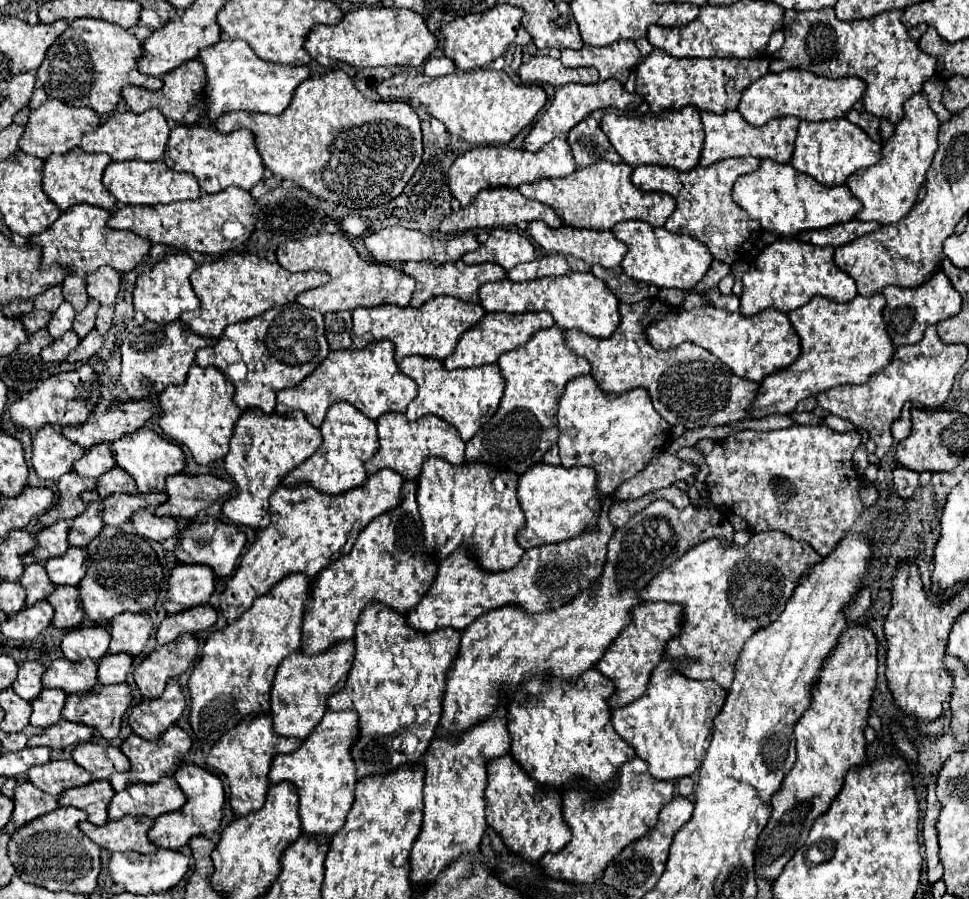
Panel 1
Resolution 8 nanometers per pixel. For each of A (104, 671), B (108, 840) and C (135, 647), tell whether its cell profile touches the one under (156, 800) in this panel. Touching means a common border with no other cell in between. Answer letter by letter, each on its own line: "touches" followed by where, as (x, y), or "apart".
A: apart
B: touches (131, 816)
C: apart

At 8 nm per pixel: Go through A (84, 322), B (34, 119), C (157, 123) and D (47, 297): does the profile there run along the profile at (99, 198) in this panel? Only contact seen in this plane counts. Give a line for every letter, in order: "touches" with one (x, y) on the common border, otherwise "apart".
A: apart
B: touches (62, 154)
C: touches (95, 152)
D: apart

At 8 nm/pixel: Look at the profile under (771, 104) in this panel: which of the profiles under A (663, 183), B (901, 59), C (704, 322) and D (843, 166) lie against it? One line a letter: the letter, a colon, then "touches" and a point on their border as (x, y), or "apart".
A: apart
B: touches (824, 76)
C: apart
D: touches (822, 120)

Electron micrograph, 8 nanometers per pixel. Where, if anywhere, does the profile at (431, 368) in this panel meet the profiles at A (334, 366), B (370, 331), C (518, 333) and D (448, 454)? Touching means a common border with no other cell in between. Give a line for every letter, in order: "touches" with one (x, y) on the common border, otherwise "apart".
A: touches (409, 378)
B: touches (421, 355)
C: touches (467, 367)
D: touches (439, 418)

